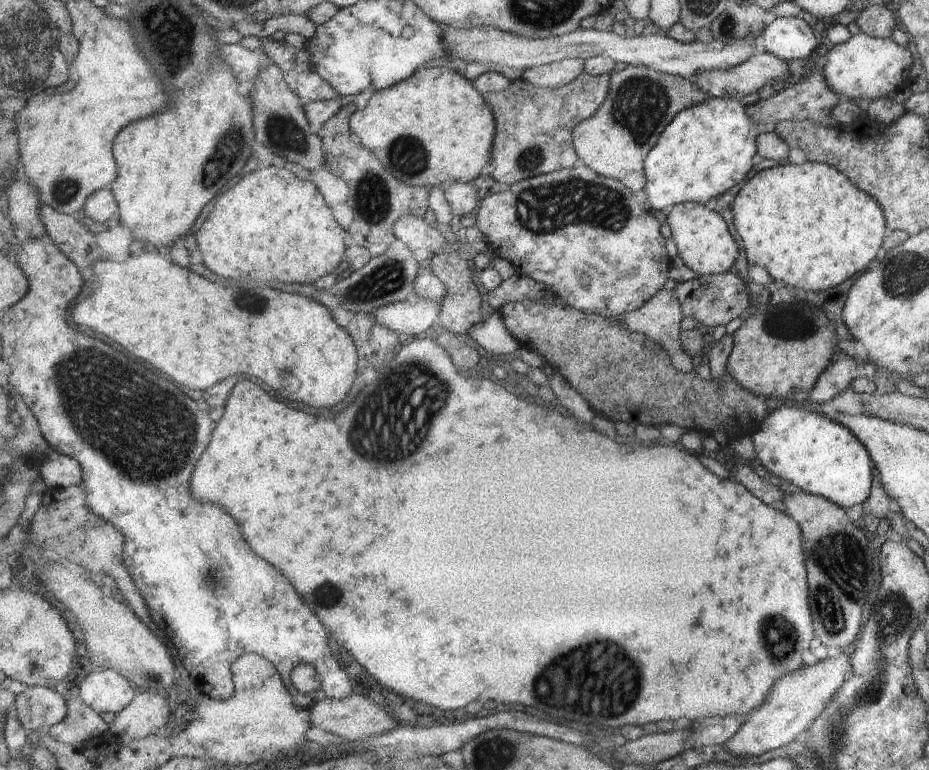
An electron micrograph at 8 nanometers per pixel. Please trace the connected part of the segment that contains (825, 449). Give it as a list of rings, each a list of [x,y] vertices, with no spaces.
[[[784,403],[784,406],[773,410],[771,413],[765,416],[761,420],[761,424],[758,426],[758,430],[753,432],[750,436],[752,447],[755,452],[755,458],[760,462],[760,468],[766,470],[767,475],[772,475],[777,477],[778,480],[785,480],[787,483],[800,488],[803,492],[808,492],[810,495],[817,495],[841,508],[851,508],[855,504],[862,504],[865,502],[865,499],[868,497],[871,488],[871,478],[875,477],[875,472],[873,470],[871,460],[869,460],[867,452],[863,445],[841,424],[835,424],[830,417],[821,416],[820,412],[816,412],[815,409],[807,408],[806,406],[792,405],[791,403]]]

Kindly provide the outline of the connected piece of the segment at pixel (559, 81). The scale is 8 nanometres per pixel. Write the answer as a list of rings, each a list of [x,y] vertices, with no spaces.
[[[567,58],[553,64],[525,69],[521,78],[543,88],[561,88],[585,72],[585,59]]]

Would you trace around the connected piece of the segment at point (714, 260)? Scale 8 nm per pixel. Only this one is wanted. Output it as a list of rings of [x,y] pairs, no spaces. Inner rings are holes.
[[[686,202],[672,208],[667,216],[671,236],[677,244],[678,254],[685,265],[695,271],[698,276],[716,275],[733,270],[733,262],[737,256],[737,246],[731,240],[723,219],[705,204]]]

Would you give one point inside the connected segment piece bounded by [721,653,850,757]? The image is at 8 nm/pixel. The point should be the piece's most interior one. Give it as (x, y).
(795, 700)

